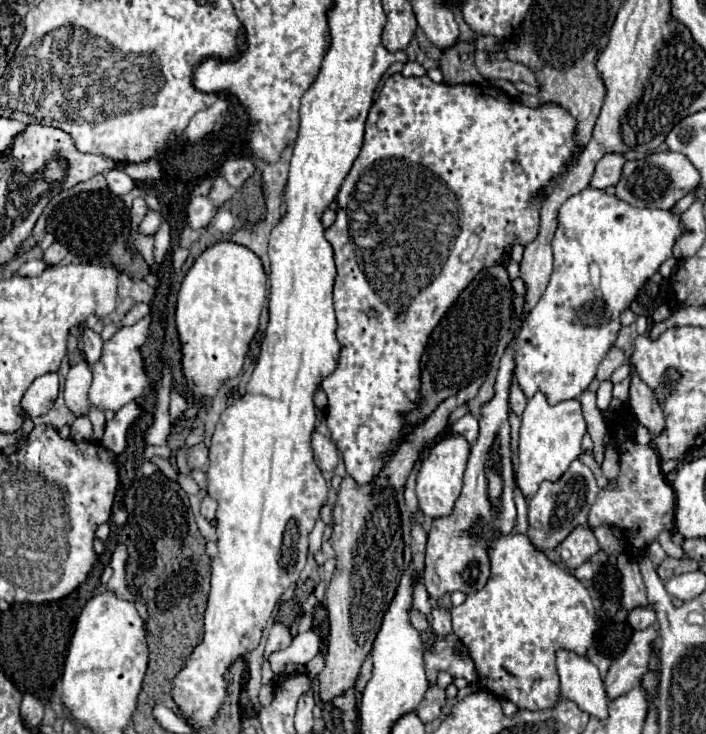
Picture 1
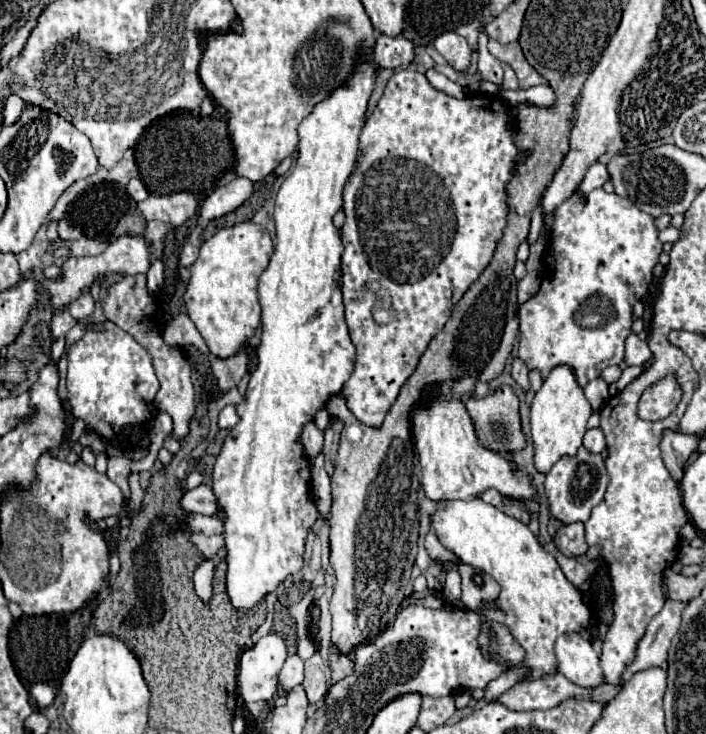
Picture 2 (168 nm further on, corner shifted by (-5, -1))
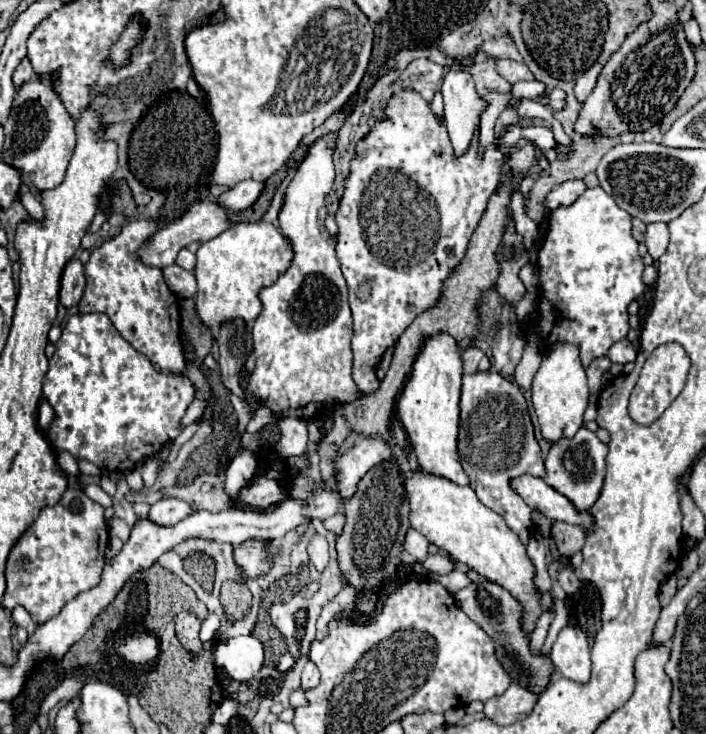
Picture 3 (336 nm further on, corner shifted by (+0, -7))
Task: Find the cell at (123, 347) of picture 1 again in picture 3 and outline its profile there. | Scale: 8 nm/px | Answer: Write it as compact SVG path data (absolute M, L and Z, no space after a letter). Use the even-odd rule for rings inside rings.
M74 313L56 343L54 357L50 359L50 371L44 379L44 397L56 411L56 419L48 433L54 449L64 449L76 459L88 459L100 469L132 471L140 459L158 455L162 445L180 433L178 421L194 401L194 385L188 377L158 373L142 353L122 339L108 315Z

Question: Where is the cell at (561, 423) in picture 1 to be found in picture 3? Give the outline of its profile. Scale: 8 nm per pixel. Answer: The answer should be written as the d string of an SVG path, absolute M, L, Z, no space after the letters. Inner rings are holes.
M556 345L550 347L544 355L544 361L534 375L532 383L532 405L538 415L542 437L554 445L558 439L566 437L572 439L576 431L582 427L582 415L588 407L588 385L586 385L586 373L578 357L576 345Z

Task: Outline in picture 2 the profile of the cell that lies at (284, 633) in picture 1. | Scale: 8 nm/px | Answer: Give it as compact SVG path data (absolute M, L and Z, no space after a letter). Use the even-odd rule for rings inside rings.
M269 633L239 657L238 694L243 703L269 701L277 693L277 675L287 659L285 641Z

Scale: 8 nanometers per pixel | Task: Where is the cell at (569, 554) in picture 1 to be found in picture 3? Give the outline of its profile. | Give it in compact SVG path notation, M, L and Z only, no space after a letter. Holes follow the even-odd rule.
M554 523L552 525L552 537L556 541L556 547L562 555L574 555L584 547L586 535L584 529L578 525L568 525L568 523Z

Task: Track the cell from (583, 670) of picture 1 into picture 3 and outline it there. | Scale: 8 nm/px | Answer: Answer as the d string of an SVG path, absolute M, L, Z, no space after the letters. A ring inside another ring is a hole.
M564 627L552 645L552 665L566 679L576 683L590 681L590 647L582 629Z

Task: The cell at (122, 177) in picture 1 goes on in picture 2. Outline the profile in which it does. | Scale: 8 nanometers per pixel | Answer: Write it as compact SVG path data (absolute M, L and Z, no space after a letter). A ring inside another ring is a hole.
M131 179L129 185L127 185L127 191L129 191L129 195L131 195L137 203L139 203L139 201L145 201L145 199L149 197L149 193L147 193L145 185L141 183L141 179Z

